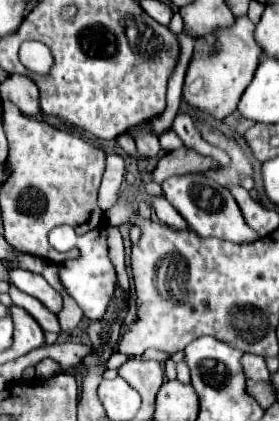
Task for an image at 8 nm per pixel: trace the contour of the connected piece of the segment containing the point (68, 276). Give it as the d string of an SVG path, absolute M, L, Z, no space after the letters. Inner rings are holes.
M107 225L99 227L91 233L91 247L83 249L81 255L77 259L67 259L65 263L61 263L59 267L59 277L63 287L67 289L67 293L77 301L77 305L81 307L83 315L91 321L97 321L105 315L109 301L113 299L115 287L117 287L117 273L115 267L109 259L109 247L107 247ZM103 237L103 239L97 239Z

